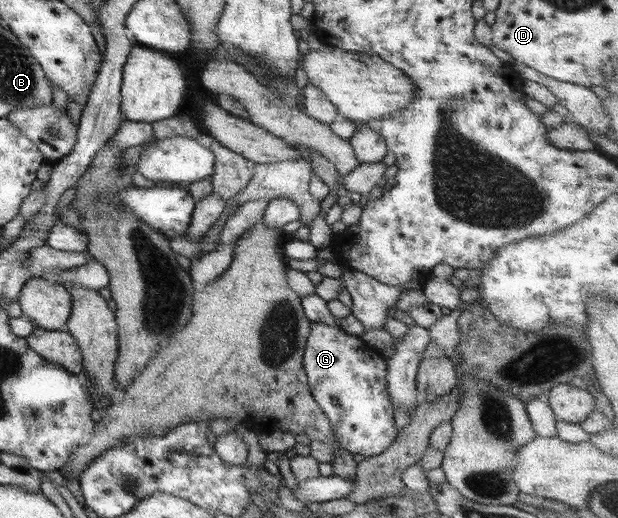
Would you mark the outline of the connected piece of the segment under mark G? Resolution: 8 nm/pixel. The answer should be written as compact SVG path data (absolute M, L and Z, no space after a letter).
M313 322L310 329L311 334L307 337L302 362L311 393L328 417L337 441L352 454L360 453L365 458L380 455L393 441L396 441L398 435L393 400L387 392L387 362L379 357L377 349L363 339L342 331L339 327Z

